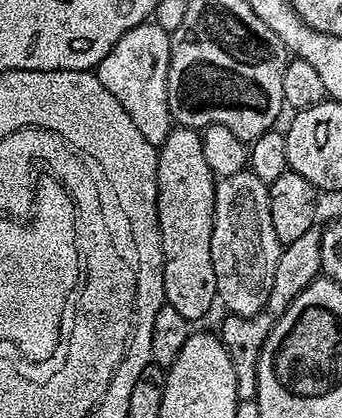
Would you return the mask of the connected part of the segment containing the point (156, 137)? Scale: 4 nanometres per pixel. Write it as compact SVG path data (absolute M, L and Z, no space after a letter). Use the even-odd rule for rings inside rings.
M147 21L128 29L116 45L98 62L96 74L100 85L124 105L124 113L132 117L136 129L156 148L172 130L170 106L168 105L168 61L170 60L171 32L160 29L160 25Z

